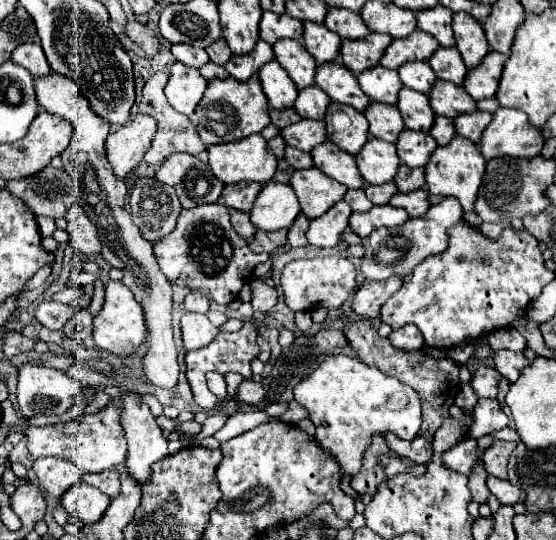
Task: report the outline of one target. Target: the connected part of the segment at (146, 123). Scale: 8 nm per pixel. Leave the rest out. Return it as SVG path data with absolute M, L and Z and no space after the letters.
M148 114L136 118L108 136L108 160L118 178L124 178L148 152L156 134L156 120Z

